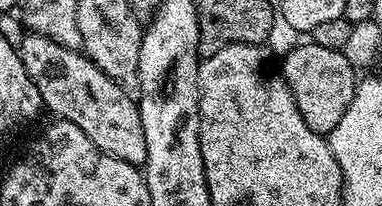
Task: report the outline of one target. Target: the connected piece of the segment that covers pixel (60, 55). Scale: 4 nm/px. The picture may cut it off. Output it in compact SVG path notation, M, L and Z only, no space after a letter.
M32 32L26 33L19 53L23 60L23 68L27 68L27 76L31 76L35 88L39 88L41 105L46 111L50 110L53 116L62 122L70 122L83 128L91 144L95 144L103 152L132 166L144 167L147 160L147 140L144 139L144 128L140 122L140 108L134 95L129 95L121 87L124 85L118 79L105 75L91 59L85 57L81 50L68 50L55 44L55 40L47 40L47 36L39 36Z

